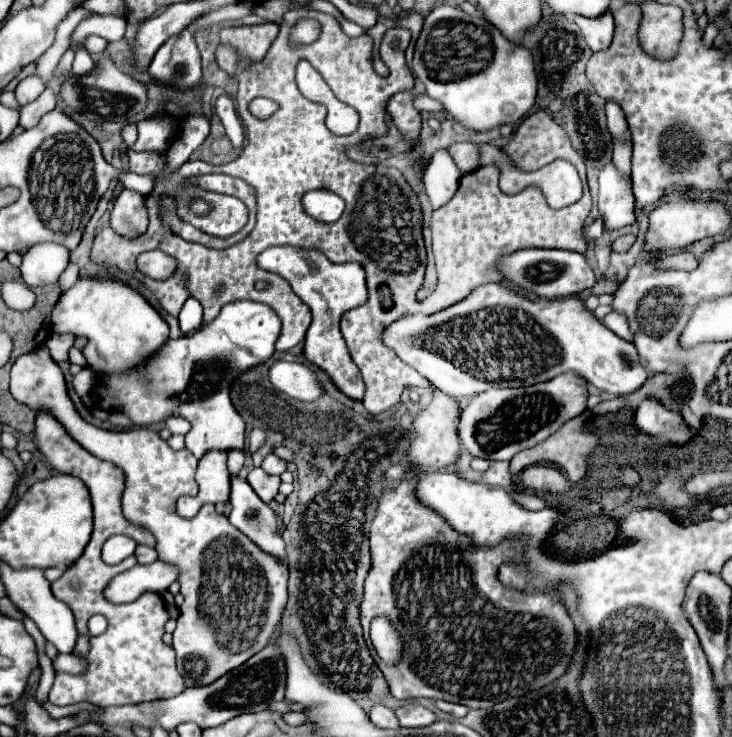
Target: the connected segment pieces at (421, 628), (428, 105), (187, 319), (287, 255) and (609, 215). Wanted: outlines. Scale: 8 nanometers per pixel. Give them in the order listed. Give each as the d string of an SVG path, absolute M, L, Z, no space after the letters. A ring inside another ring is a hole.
M436 390L428 410L422 410L422 414L414 420L416 440L408 450L408 458L416 466L416 472L414 478L402 480L398 488L386 490L378 502L378 512L370 528L372 564L364 582L364 596L358 610L370 656L382 670L394 698L440 698L446 702L464 704L468 708L490 708L496 702L502 702L504 696L520 696L560 678L560 674L564 674L568 668L576 644L576 632L554 590L540 594L520 594L506 590L500 584L496 576L498 566L504 560L518 556L524 540L504 540L494 548L476 548L472 542L468 542L468 538L456 534L456 530L452 530L434 510L420 506L416 496L412 496L418 474L456 462L460 452L456 422L458 406L440 390ZM376 616L388 618L398 630L400 638L404 638L404 650L396 664L384 664L384 660L372 652L368 628Z
M416 94L416 98L414 98L414 108L420 110L420 112L440 112L440 110L442 110L440 104L438 104L436 100L428 98L426 94Z
M188 298L180 316L180 330L182 334L188 334L190 330L196 330L196 326L202 324L202 306L200 302L196 302L196 298Z
M286 246L262 252L258 256L258 266L282 276L292 286L292 290L310 306L312 324L306 332L306 346L304 346L306 358L318 364L322 370L326 370L332 376L334 384L346 396L354 400L362 400L364 382L362 382L358 366L352 362L348 354L338 322L346 310L366 302L368 294L366 294L364 268L360 268L358 264L332 264L318 250L314 252L314 250L298 250L298 248L286 248Z
M608 164L600 172L600 192L598 192L598 210L600 220L604 220L604 230L616 230L626 224L636 222L634 196L630 184L620 176L620 172Z

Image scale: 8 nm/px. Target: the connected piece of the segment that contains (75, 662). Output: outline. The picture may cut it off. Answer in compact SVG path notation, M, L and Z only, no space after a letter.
M57 654L52 665L55 671L64 671L70 674L79 675L84 672L87 662L75 654Z

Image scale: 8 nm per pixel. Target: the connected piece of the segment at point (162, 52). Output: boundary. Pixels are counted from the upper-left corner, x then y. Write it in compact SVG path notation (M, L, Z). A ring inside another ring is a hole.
M188 30L172 36L158 48L148 70L158 84L166 84L176 90L190 90L200 86L202 68L194 36Z

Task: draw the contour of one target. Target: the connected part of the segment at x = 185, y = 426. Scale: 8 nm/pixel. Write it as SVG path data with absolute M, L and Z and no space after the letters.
M168 418L166 420L166 428L172 434L186 434L190 430L190 422L184 420L184 418Z

